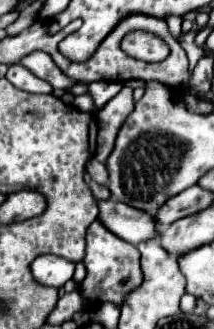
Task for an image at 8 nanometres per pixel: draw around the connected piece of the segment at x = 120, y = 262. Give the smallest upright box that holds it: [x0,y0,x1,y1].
[81,219,143,305]

